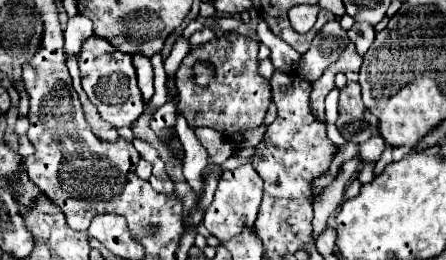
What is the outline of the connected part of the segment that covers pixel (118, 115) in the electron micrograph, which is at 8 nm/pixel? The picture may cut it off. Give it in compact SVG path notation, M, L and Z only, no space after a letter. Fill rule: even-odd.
M90 37L88 41L84 41L78 67L82 73L82 89L88 95L88 99L98 107L98 113L104 121L120 129L124 125L132 125L142 115L144 99L136 85L136 71L132 65L132 57L128 57L128 53L112 49L112 45L108 45L108 41L100 37Z

